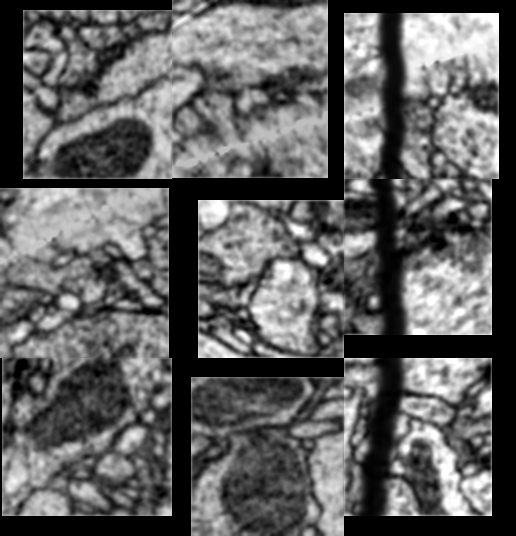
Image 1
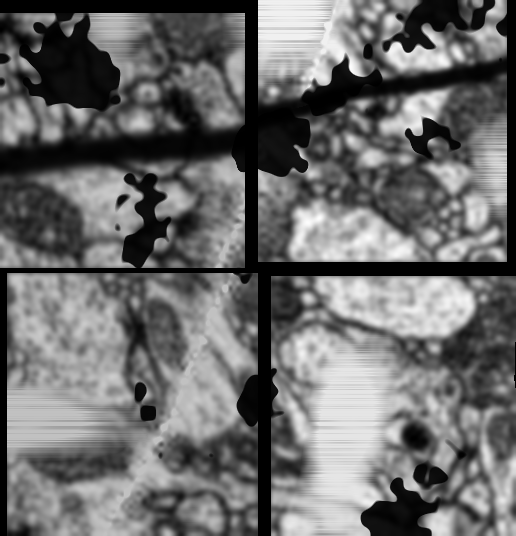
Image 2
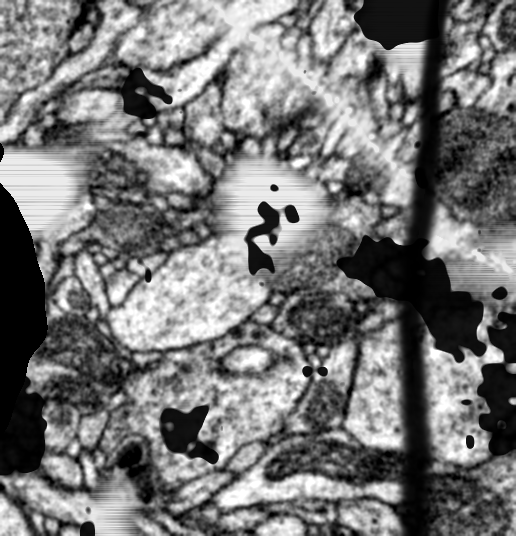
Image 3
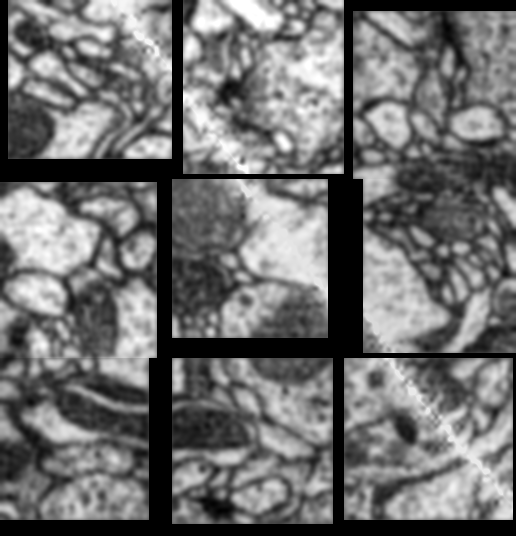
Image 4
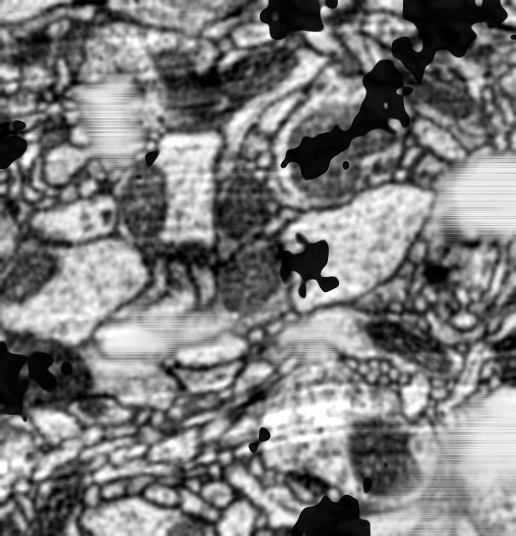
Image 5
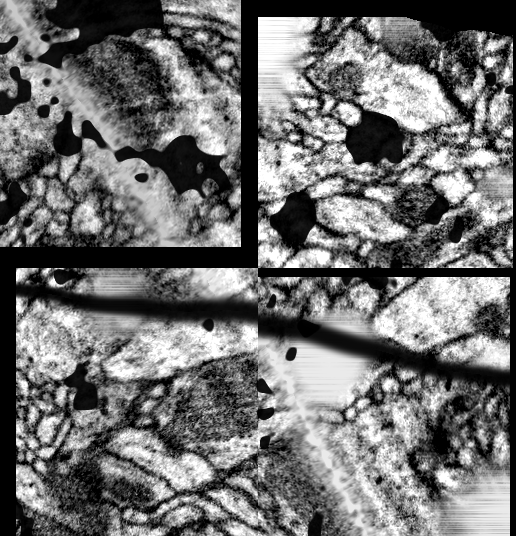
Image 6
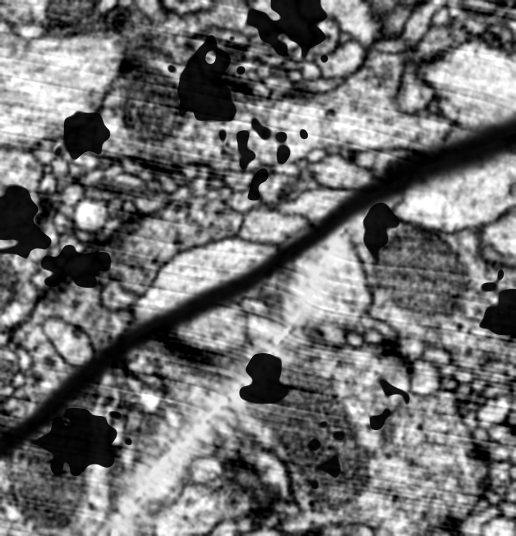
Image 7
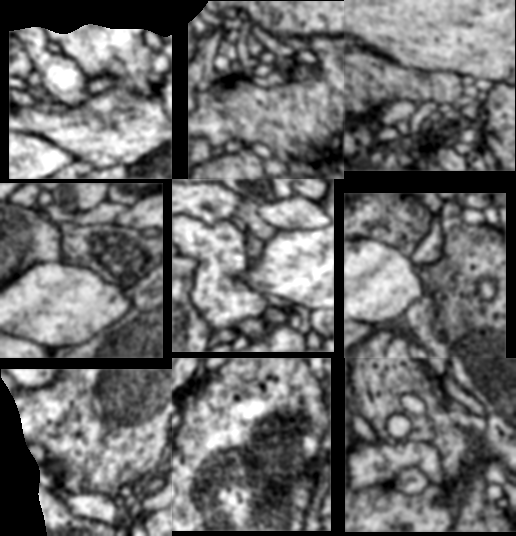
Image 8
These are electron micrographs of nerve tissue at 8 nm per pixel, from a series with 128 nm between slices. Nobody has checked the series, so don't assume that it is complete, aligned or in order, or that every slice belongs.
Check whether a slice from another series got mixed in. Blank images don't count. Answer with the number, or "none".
1

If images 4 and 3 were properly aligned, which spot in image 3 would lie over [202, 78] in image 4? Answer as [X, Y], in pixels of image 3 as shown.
[348, 61]

